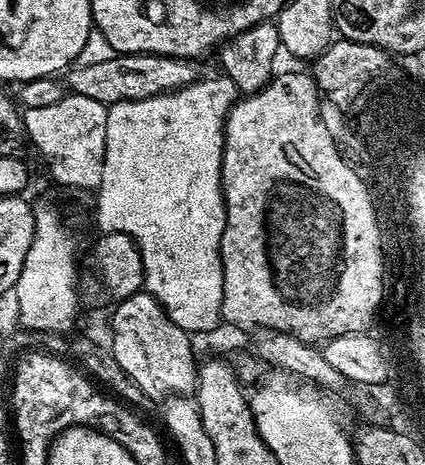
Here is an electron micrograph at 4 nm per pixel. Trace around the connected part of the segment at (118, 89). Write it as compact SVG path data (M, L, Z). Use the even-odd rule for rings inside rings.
M127 53L91 66L78 64L64 74L63 81L70 94L97 99L111 106L120 101L151 99L160 93L182 89L198 80L196 60L188 57L159 57L150 53Z

